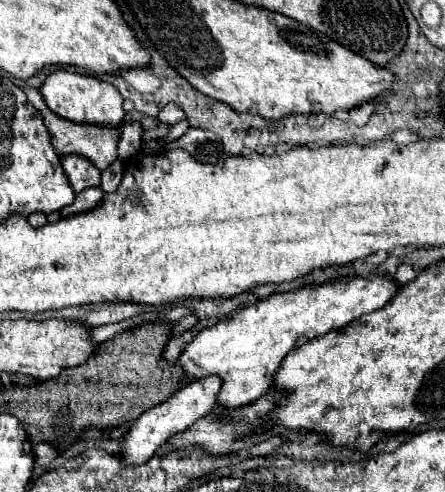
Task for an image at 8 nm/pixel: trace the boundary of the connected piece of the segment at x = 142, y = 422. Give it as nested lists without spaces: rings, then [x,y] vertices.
[[[206,376],[200,380],[190,380],[184,386],[180,386],[166,402],[154,406],[150,412],[144,412],[126,432],[124,436],[124,448],[122,456],[128,464],[144,464],[168,438],[172,438],[178,432],[184,432],[188,426],[192,426],[196,420],[204,418],[216,408],[216,394],[220,392],[222,380],[218,376]]]

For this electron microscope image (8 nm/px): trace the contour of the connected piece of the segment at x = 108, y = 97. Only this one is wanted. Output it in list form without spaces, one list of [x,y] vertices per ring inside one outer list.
[[[54,70],[48,74],[48,78],[44,80],[40,94],[46,102],[46,106],[62,116],[68,118],[72,122],[88,122],[88,124],[108,124],[108,126],[120,126],[122,118],[124,118],[124,108],[122,108],[122,96],[120,92],[108,84],[102,82],[94,76],[86,76],[86,74],[78,74],[78,72],[70,72],[70,70]]]

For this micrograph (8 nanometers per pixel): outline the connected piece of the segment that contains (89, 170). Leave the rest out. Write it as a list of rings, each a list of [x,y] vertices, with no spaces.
[[[62,156],[62,166],[76,192],[100,186],[102,174],[90,160],[84,160],[82,156]]]

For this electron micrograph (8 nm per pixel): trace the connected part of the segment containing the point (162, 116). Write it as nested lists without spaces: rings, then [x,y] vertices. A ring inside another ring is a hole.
[[[166,104],[158,114],[158,120],[164,122],[164,124],[176,124],[176,122],[180,122],[184,118],[186,118],[186,114],[178,104]]]

